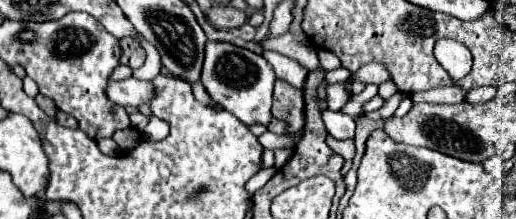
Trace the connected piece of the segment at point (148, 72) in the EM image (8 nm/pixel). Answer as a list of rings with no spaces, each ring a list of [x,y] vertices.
[[[145,39],[141,41],[141,45],[143,45],[143,49],[147,51],[147,59],[145,59],[145,63],[143,63],[143,67],[139,67],[139,69],[135,69],[133,71],[133,77],[137,77],[137,79],[155,79],[155,75],[159,75],[161,73],[161,59],[159,59],[159,51],[155,51],[155,45],[149,45]]]

